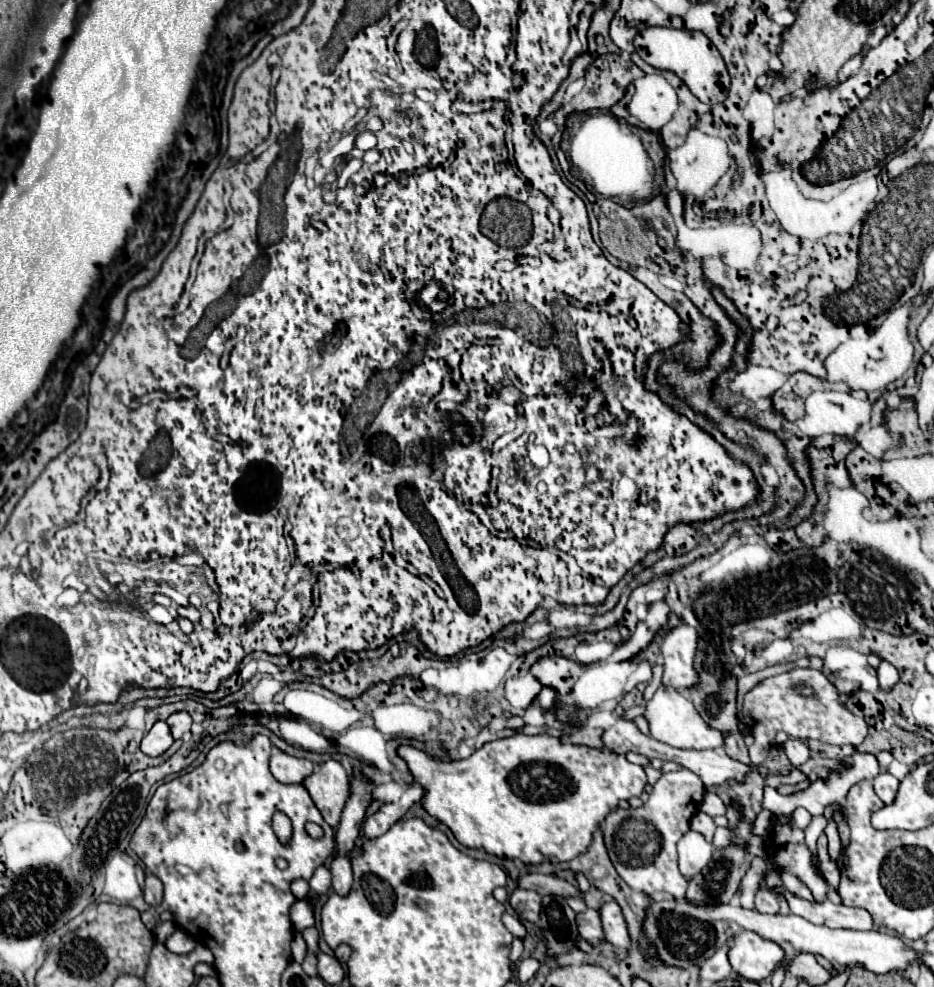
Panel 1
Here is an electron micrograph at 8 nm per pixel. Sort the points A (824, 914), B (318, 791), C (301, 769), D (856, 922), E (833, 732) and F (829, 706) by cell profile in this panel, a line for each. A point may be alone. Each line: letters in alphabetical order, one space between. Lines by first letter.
A D
B
C
E F

